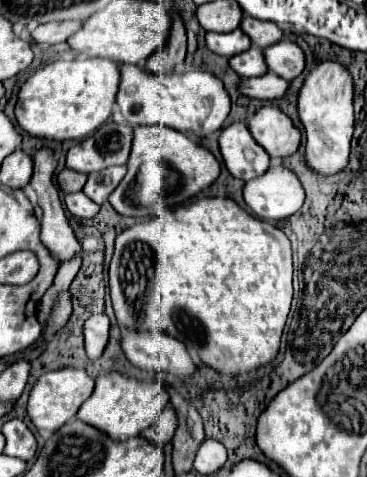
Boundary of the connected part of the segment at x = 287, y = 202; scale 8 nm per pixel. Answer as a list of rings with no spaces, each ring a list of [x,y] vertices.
[[[277,166],[269,168],[261,178],[249,180],[243,198],[261,220],[285,220],[301,208],[305,192],[291,170]]]

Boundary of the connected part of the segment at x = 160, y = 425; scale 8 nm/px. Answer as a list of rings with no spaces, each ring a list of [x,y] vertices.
[[[167,408],[167,410],[161,414],[161,418],[157,420],[157,424],[153,424],[153,426],[149,426],[147,430],[141,432],[141,438],[153,442],[153,444],[159,446],[159,448],[165,448],[165,446],[171,442],[173,434],[175,434],[175,424],[177,424],[175,412],[173,412],[171,408]]]

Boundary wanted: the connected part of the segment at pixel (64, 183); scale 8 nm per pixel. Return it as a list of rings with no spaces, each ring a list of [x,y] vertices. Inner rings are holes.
[[[63,168],[57,176],[57,184],[59,184],[63,194],[79,192],[85,186],[85,182],[87,182],[87,174],[81,174],[81,172],[75,172],[69,168]]]

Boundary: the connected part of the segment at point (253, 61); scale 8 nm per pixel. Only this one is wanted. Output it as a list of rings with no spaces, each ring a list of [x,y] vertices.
[[[251,46],[251,50],[233,56],[233,58],[229,60],[229,64],[231,64],[231,68],[233,68],[241,78],[253,78],[253,76],[261,76],[261,74],[267,72],[265,58],[263,58],[263,54],[261,54],[261,48],[257,48],[257,46]]]

